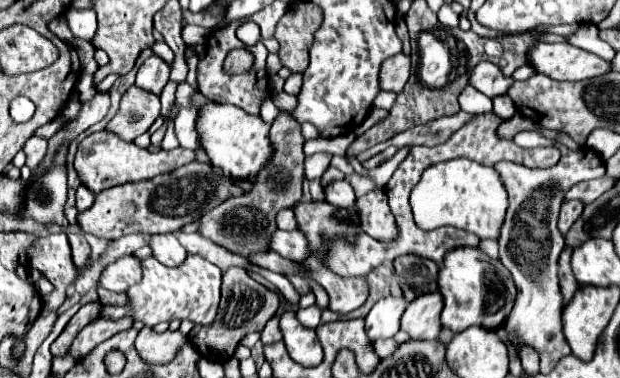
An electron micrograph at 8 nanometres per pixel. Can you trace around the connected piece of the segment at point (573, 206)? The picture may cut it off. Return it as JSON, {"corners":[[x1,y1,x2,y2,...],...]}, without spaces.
{"corners":[[573,199,573,201,565,201,561,207,561,215,559,215,559,229,561,233,567,233,571,229,571,225,575,223,575,219,583,213,583,201]]}

